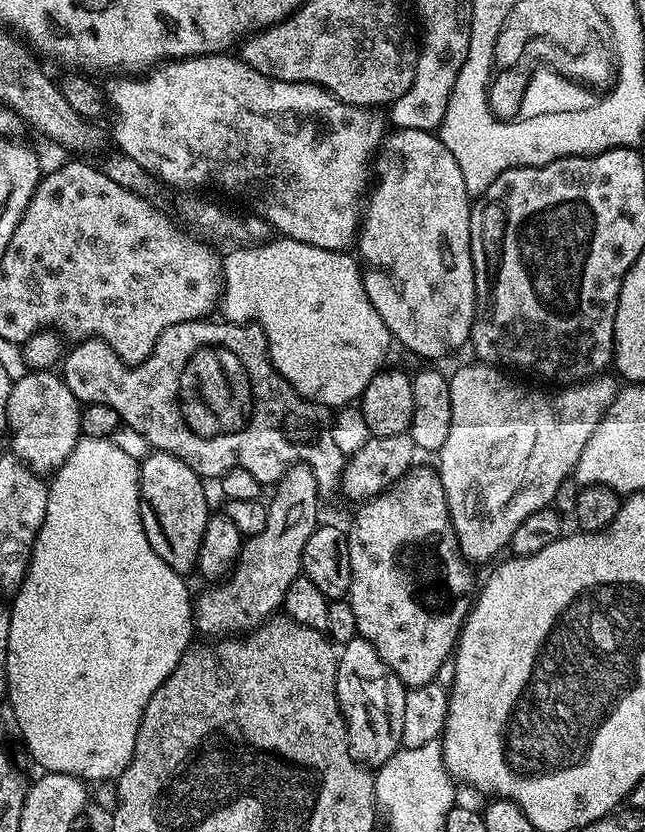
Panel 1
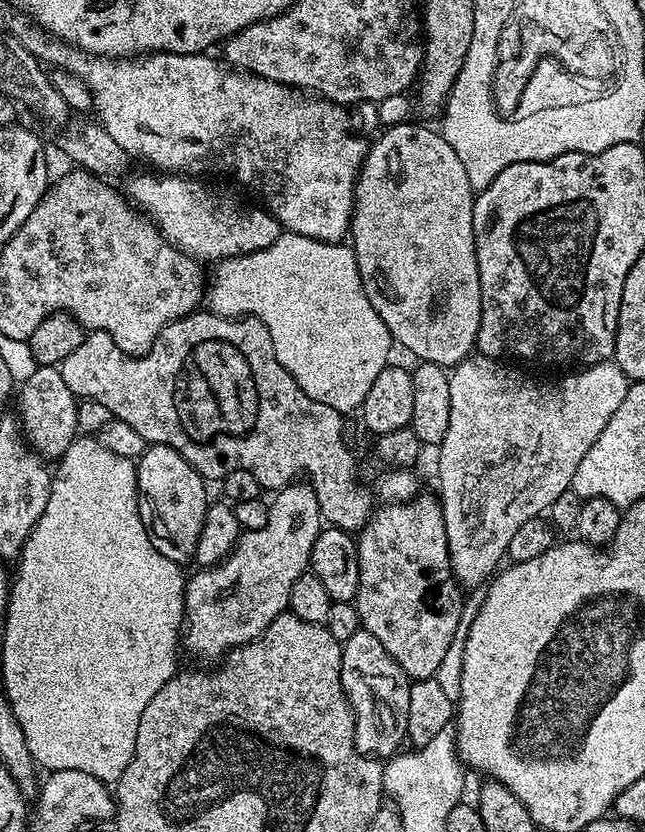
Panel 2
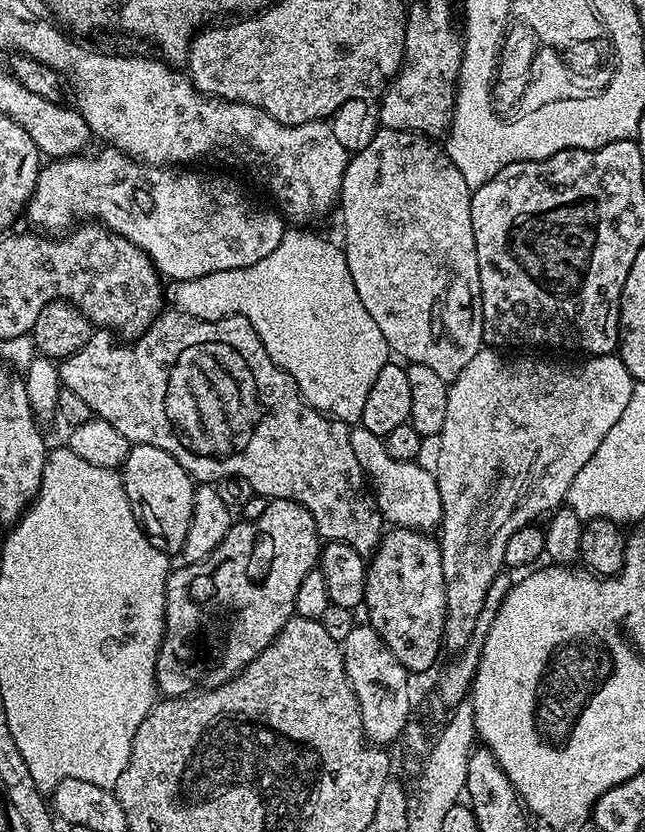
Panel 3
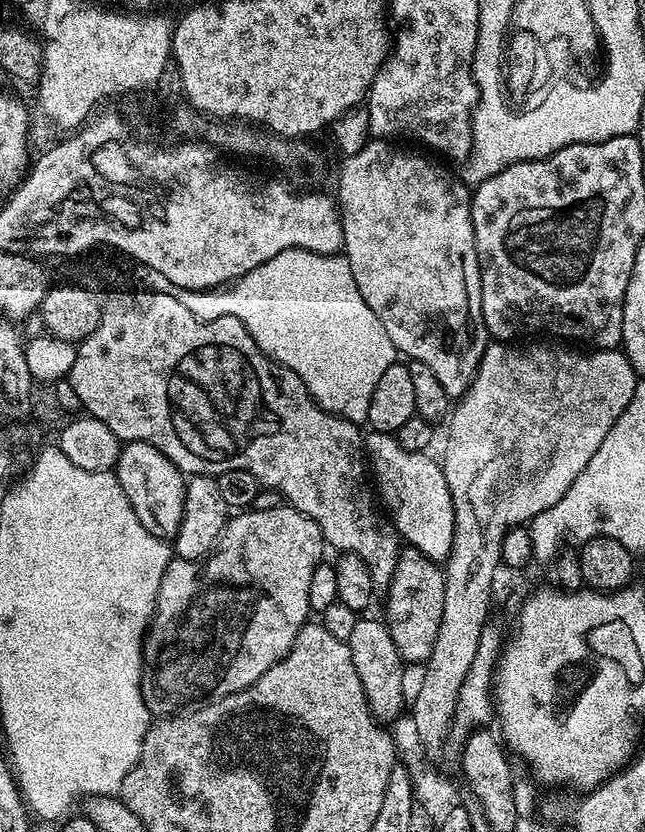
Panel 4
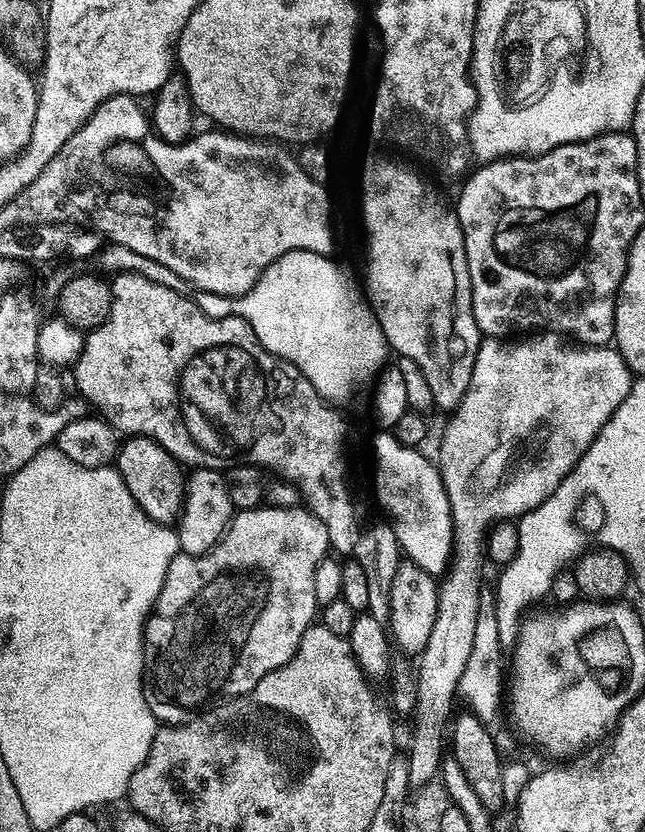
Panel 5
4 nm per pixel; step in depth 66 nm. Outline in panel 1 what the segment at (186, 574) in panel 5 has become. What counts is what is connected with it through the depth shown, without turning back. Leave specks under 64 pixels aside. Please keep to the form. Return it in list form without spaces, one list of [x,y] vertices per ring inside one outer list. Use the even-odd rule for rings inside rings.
[[[294,464],[292,467],[286,470],[284,477],[275,485],[272,500],[267,501],[268,513],[266,514],[266,526],[262,526],[262,530],[258,534],[247,537],[241,543],[240,546],[240,557],[236,559],[235,565],[230,573],[230,575],[223,582],[217,583],[215,586],[209,587],[212,588],[209,592],[204,592],[194,604],[194,624],[197,629],[200,628],[204,632],[209,632],[209,637],[218,638],[223,634],[244,634],[249,630],[260,627],[265,620],[269,619],[273,615],[272,612],[275,608],[279,609],[284,603],[286,598],[286,590],[290,590],[290,582],[294,582],[297,576],[301,575],[300,563],[302,562],[302,546],[306,546],[306,538],[310,538],[310,534],[316,527],[318,527],[318,519],[316,520],[316,515],[320,512],[320,496],[322,496],[322,490],[316,484],[316,476],[312,473],[312,468],[309,464]]]

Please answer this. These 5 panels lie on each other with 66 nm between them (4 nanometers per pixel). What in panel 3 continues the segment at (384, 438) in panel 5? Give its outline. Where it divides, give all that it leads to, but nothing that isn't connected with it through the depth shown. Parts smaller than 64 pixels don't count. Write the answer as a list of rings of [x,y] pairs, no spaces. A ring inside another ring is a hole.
[[[363,426],[351,429],[350,446],[354,450],[354,458],[358,458],[367,479],[374,485],[376,504],[389,525],[432,530],[443,521],[444,511],[438,482],[429,469],[427,472],[416,460],[396,460],[388,452],[387,443]]]

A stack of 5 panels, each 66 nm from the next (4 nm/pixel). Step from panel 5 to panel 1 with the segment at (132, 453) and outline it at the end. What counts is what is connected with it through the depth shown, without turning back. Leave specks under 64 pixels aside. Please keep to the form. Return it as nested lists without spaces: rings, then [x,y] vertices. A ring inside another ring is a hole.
[[[153,451],[140,466],[140,517],[144,533],[154,546],[154,554],[181,574],[197,571],[198,550],[202,546],[202,534],[206,534],[206,522],[210,515],[208,496],[204,493],[205,481],[186,462],[168,452]]]

